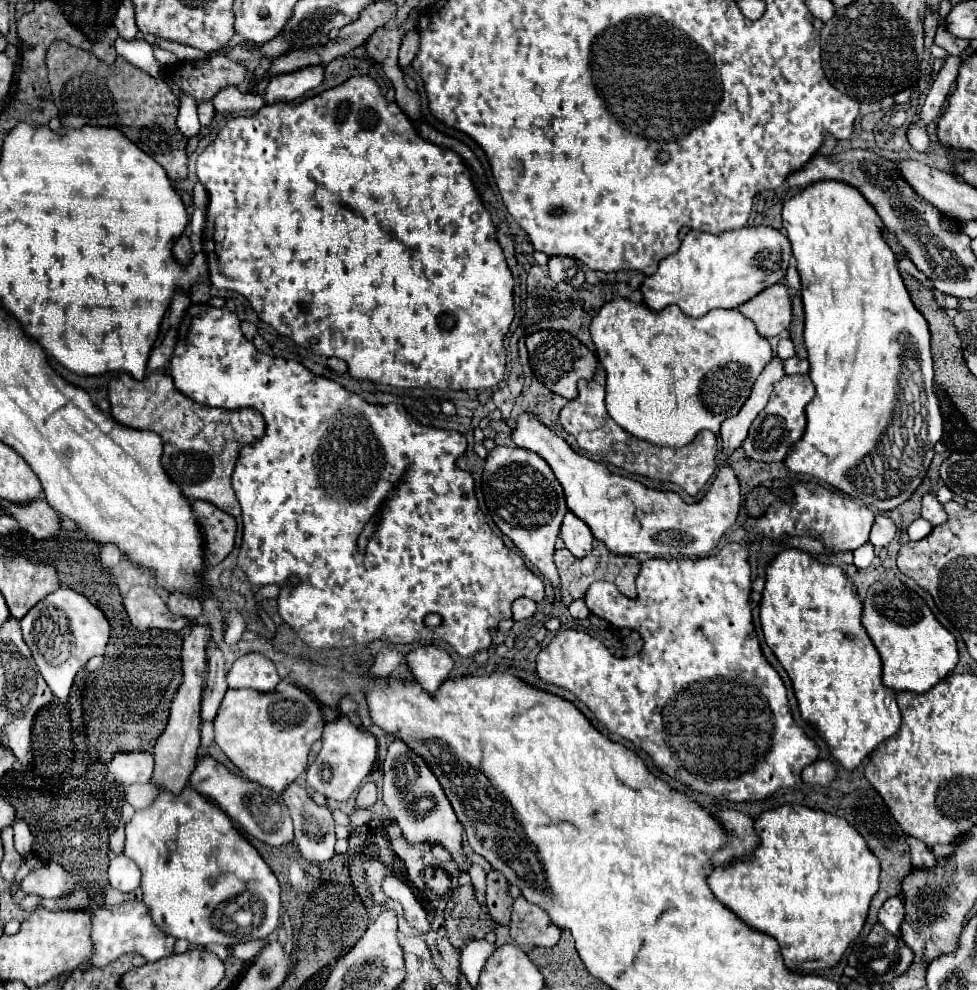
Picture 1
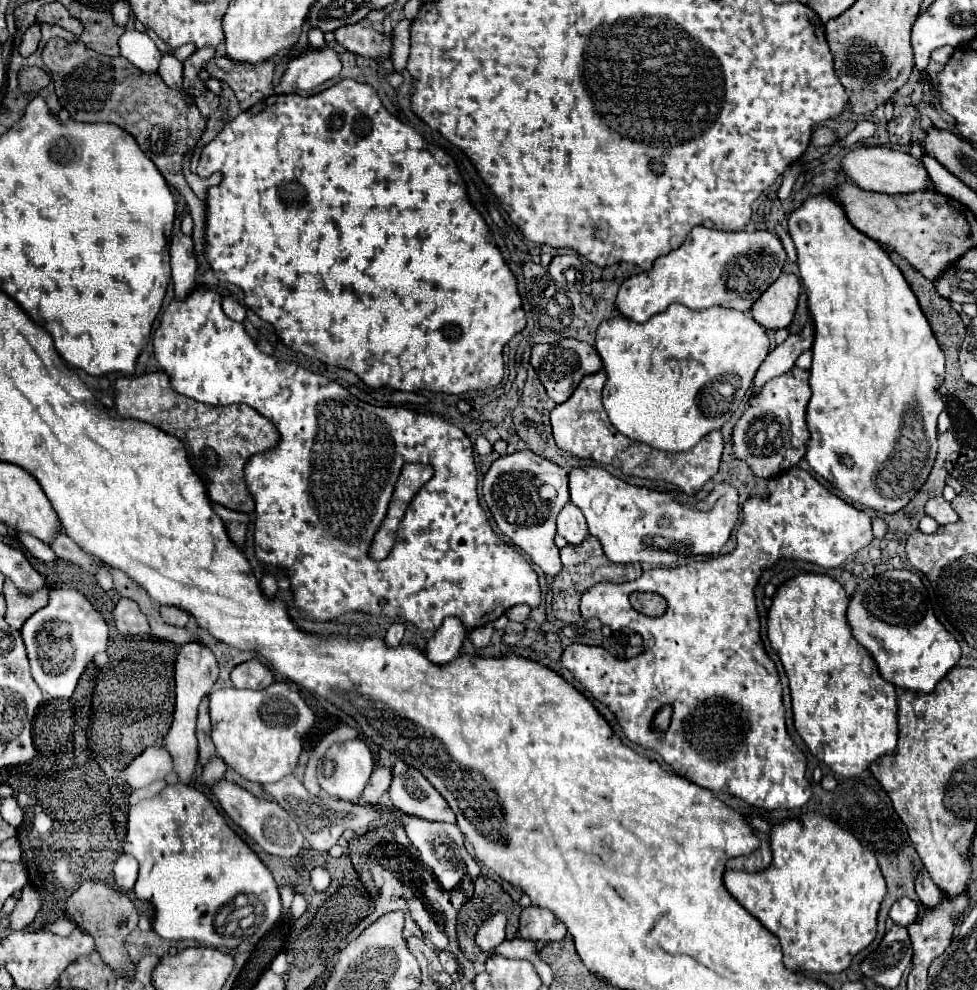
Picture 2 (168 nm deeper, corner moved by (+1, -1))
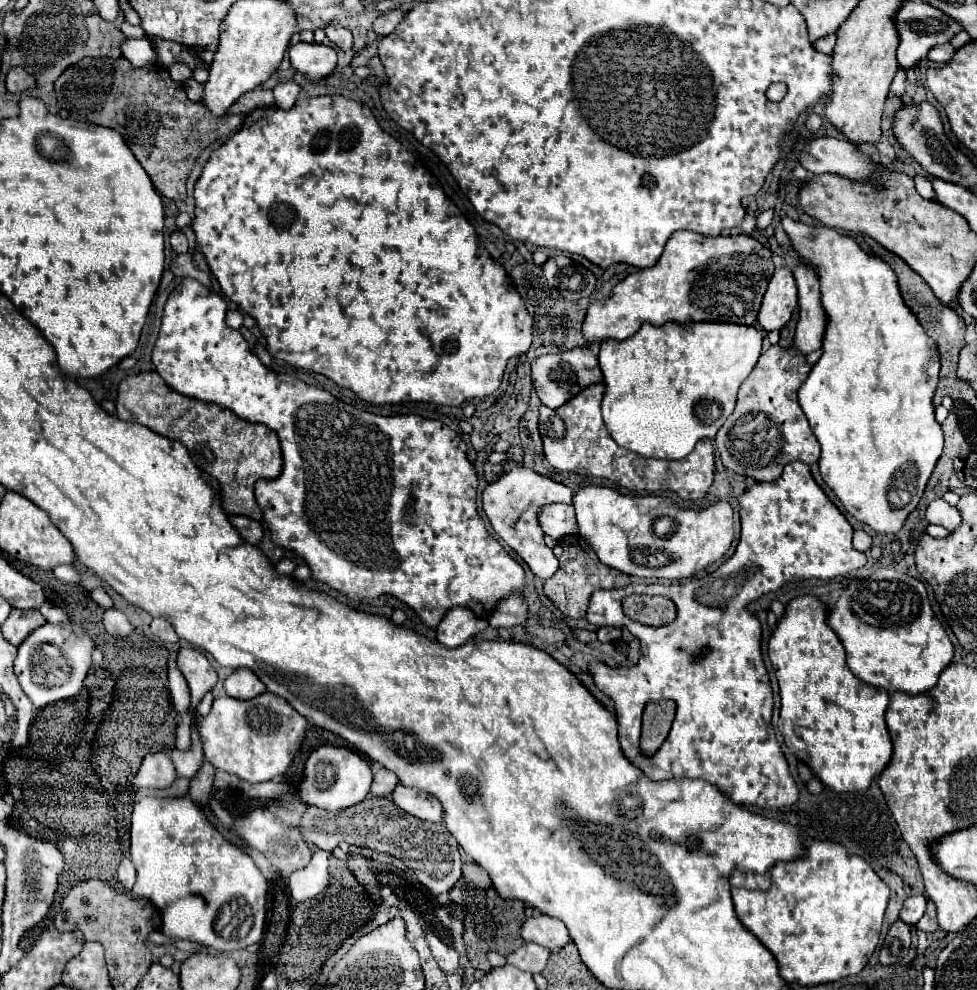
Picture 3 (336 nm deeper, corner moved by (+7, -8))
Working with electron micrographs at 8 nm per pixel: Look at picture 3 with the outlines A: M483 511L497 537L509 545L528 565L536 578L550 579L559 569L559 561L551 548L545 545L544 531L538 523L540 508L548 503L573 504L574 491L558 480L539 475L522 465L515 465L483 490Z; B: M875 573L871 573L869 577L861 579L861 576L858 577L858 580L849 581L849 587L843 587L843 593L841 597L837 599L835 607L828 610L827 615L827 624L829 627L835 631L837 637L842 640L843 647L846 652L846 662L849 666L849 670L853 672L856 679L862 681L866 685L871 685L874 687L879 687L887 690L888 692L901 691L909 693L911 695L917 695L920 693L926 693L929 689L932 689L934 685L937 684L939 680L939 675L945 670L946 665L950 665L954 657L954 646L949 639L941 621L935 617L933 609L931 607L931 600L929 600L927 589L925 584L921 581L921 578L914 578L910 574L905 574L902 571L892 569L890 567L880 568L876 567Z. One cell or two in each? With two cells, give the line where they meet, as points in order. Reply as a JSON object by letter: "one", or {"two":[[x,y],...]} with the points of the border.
{"A":"one","B":"one"}

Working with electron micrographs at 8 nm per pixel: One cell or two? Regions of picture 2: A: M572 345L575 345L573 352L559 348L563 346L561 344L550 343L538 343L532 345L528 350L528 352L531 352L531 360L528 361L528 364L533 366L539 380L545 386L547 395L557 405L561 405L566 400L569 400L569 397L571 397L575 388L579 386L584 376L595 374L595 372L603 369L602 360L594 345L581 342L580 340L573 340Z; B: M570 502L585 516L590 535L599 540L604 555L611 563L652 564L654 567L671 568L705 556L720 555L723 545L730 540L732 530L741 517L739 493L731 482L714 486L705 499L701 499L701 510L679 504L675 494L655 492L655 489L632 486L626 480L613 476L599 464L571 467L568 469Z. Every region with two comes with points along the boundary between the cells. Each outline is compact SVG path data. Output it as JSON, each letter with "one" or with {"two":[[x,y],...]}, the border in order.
{"A":"one","B":"one"}

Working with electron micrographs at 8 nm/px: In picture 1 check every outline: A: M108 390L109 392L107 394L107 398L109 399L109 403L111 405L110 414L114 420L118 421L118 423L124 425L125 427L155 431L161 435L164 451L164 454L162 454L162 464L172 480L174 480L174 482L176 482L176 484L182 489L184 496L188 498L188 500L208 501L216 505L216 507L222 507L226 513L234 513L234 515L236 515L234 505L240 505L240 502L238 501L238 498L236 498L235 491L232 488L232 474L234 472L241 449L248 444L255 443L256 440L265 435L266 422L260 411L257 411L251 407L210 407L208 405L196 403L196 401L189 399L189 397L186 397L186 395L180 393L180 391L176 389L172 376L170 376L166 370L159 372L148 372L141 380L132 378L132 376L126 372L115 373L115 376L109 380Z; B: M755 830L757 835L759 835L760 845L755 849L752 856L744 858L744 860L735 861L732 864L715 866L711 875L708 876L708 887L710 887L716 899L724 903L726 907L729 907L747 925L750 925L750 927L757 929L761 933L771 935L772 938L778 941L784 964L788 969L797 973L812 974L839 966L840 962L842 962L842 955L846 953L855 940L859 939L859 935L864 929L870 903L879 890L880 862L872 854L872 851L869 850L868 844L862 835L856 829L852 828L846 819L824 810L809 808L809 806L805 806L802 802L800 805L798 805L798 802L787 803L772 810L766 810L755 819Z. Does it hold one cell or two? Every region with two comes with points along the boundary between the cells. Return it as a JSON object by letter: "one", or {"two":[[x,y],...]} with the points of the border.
{"A":"one","B":"one"}

